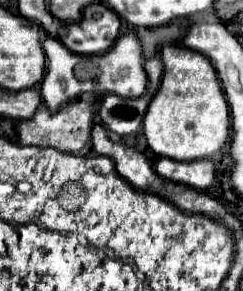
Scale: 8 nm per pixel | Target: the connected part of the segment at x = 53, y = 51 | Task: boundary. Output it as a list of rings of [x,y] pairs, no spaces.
[[[135,32],[119,36],[119,40],[105,52],[95,56],[79,56],[67,50],[57,38],[43,42],[47,56],[47,72],[41,82],[41,98],[51,112],[57,112],[61,104],[77,98],[81,92],[117,94],[123,98],[139,98],[147,86],[147,74],[143,70],[143,48]]]

